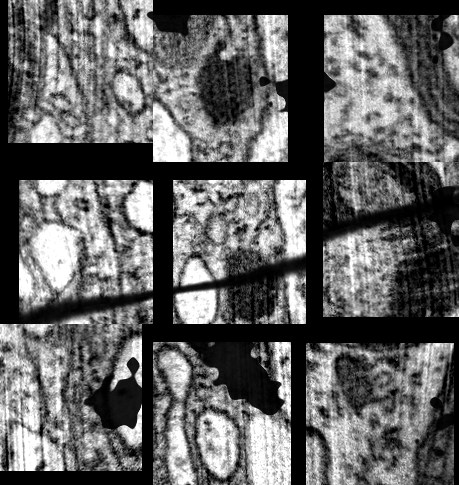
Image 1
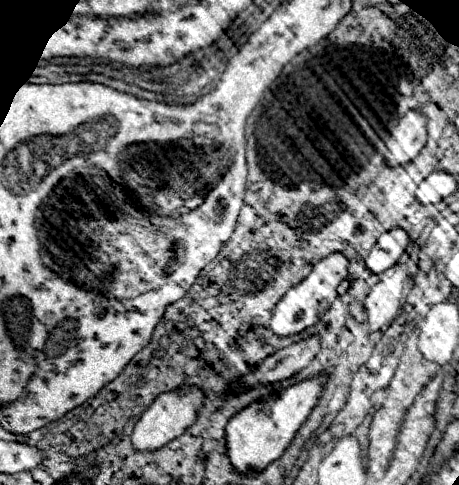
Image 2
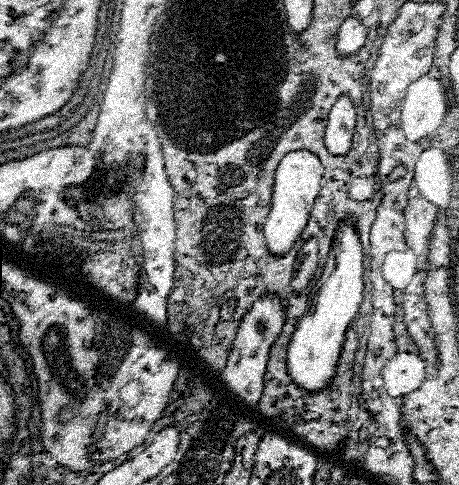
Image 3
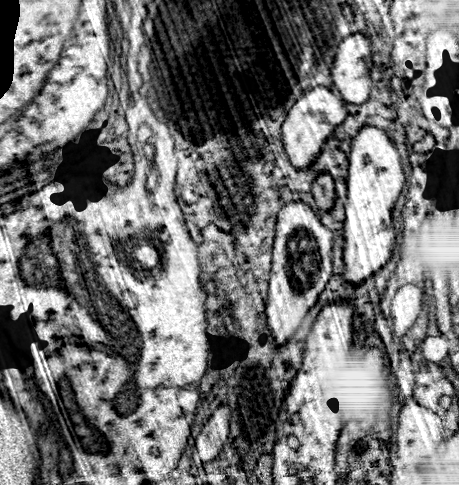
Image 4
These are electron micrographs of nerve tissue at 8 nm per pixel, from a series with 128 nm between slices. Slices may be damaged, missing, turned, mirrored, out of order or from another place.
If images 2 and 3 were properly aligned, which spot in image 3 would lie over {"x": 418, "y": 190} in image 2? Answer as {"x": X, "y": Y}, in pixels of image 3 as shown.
{"x": 337, "y": 68}

